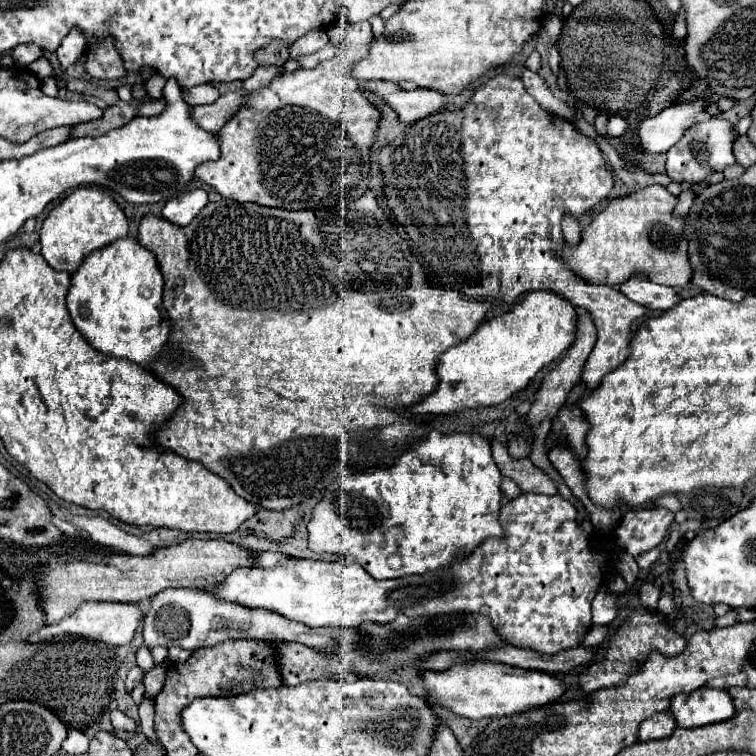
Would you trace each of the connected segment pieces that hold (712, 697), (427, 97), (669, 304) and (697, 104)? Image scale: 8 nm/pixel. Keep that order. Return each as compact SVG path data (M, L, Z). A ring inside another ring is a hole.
M701 687L689 695L675 695L671 699L671 713L675 715L677 727L691 729L731 719L735 715L735 705L727 691Z
M367 81L363 89L371 89L379 97L383 97L397 113L403 123L415 123L429 115L449 109L449 97L435 89L415 89L403 91L397 83L391 81Z
M631 277L619 287L619 291L651 311L669 311L681 301L673 287L665 287L643 277Z
M697 97L685 103L673 103L659 115L649 117L639 127L641 147L649 153L669 151L683 133L697 121L697 115L707 109L707 99Z

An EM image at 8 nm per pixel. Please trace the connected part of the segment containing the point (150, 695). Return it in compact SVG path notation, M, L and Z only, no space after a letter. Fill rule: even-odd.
M160 664L146 673L143 683L145 686L145 697L147 699L154 700L157 693L161 691L164 685L166 671L167 667L164 664Z

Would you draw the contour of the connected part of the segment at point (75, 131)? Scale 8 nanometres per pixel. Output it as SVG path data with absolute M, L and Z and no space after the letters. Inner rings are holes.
M137 99L133 103L117 101L115 105L105 109L101 119L97 119L93 123L79 123L79 125L75 125L71 129L71 139L77 139L77 137L99 137L99 135L105 135L111 129L119 129L119 127L127 125L135 117L139 103L141 101L137 101Z

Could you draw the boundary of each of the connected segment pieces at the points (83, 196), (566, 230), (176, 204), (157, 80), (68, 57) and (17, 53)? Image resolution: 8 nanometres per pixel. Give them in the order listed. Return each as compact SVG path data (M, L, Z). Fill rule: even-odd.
M77 187L69 193L57 207L51 209L41 225L41 255L55 271L73 273L81 265L83 257L101 249L115 239L125 237L129 231L129 221L123 209L115 203L109 191L93 187Z
M567 215L563 219L563 237L565 237L565 241L571 241L571 245L577 245L579 243L579 237L581 237L579 221L571 219L571 215Z
M191 189L171 201L165 203L163 211L161 211L161 217L167 219L169 223L173 225L179 225L179 227L185 227L193 221L193 217L209 203L207 199L207 193L203 189Z
M154 73L144 84L147 93L155 100L163 98L163 89L166 79Z
M75 29L75 31L71 31L71 33L63 39L63 43L59 45L59 49L57 49L57 59L59 59L59 63L63 65L63 69L67 69L67 67L75 65L83 53L85 53L85 37L83 37L83 33L79 33L79 31Z
M19 45L11 53L13 53L13 61L21 63L21 65L29 65L29 63L37 61L39 57L43 57L43 49L37 45Z

